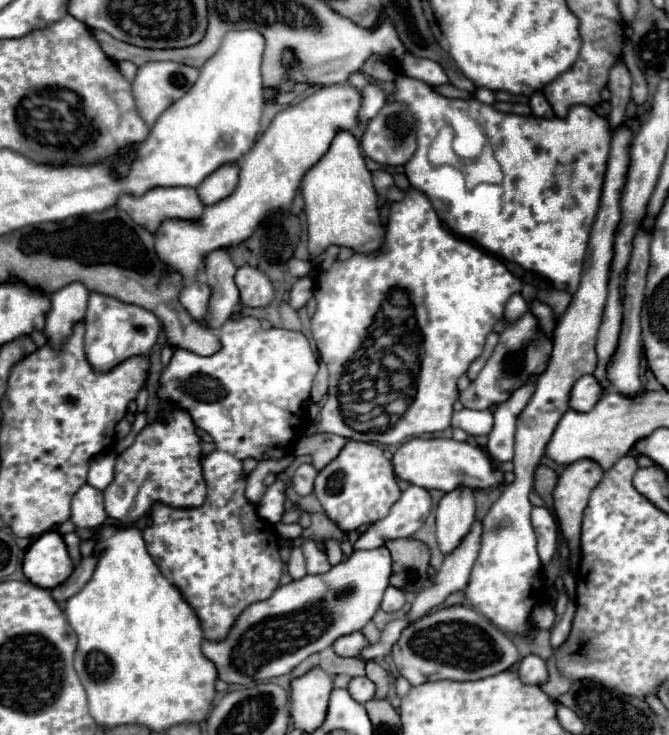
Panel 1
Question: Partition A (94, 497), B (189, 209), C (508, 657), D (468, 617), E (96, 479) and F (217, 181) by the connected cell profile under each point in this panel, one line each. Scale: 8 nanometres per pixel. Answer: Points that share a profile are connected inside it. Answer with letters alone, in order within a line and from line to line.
A
B
C D
E
F

